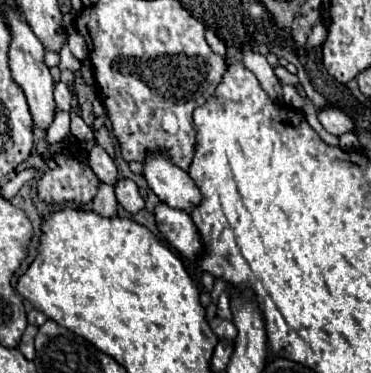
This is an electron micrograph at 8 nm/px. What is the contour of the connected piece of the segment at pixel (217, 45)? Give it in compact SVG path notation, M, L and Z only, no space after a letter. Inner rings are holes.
M206 28L205 38L215 53L227 59L227 51L225 51L225 47L223 47L223 42L217 37L217 35L215 35L215 33L213 33L213 31L211 31L211 29Z

